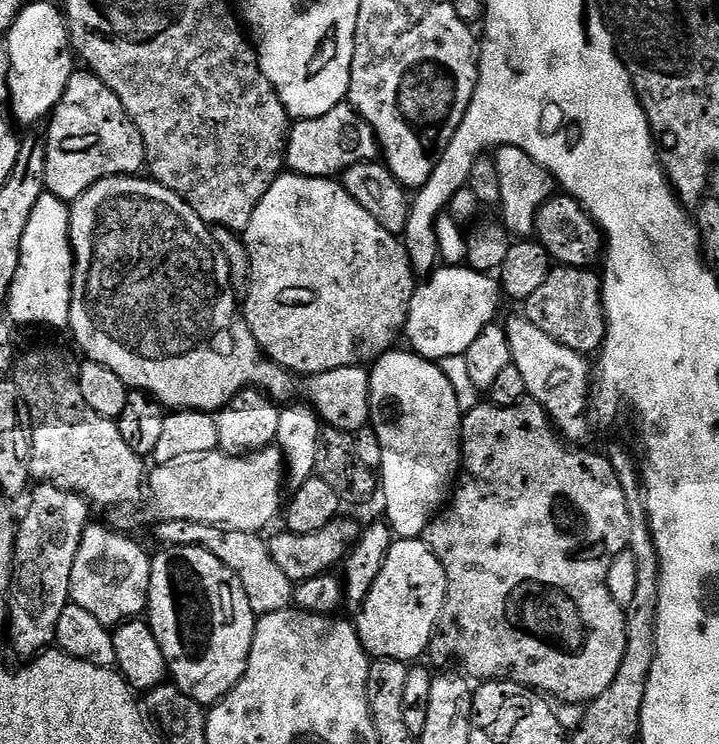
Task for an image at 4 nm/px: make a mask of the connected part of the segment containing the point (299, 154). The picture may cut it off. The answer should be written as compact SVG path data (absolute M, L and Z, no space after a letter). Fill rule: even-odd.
M345 102L334 106L330 114L296 120L291 125L286 145L286 164L297 176L336 178L350 166L376 160L381 152L376 131L352 109L351 104Z

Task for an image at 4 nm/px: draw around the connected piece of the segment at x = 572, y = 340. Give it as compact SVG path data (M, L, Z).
M553 267L550 278L523 305L523 315L528 317L538 330L546 330L550 338L570 346L570 350L585 354L599 353L604 347L604 335L608 332L608 318L605 312L604 285L601 277L592 273L591 267Z

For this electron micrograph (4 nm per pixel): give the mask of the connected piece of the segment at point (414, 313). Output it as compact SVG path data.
M444 266L441 269L425 284L424 281L417 283L403 331L406 340L408 336L407 347L433 362L468 352L474 338L478 338L486 326L497 323L502 299L502 289L491 275L475 272L467 266Z

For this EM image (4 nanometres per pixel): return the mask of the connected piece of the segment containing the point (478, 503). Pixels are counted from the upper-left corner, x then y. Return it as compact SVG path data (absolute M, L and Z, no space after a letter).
M531 398L505 408L491 402L477 404L474 410L463 413L460 439L463 472L458 487L451 493L447 507L429 524L426 533L426 542L434 550L438 562L442 562L448 583L448 597L444 603L444 613L440 616L435 647L453 656L469 677L477 676L477 681L513 680L515 684L523 684L525 688L531 688L545 697L557 696L568 704L587 706L606 694L606 690L610 690L610 682L614 682L614 674L618 674L618 666L622 666L622 654L626 654L625 605L614 602L608 589L610 566L614 566L614 558L618 558L618 554L628 551L630 542L630 510L626 510L626 494L622 490L622 482L618 482L618 474L607 455L583 452L580 449L583 447L565 443L544 407Z

